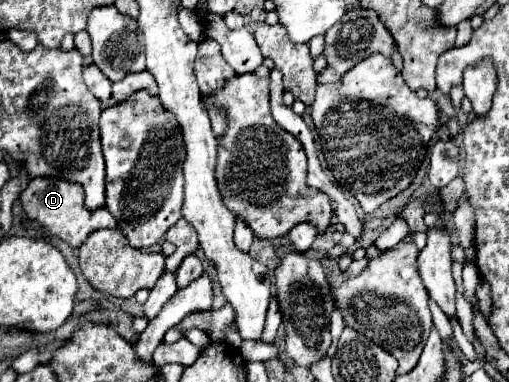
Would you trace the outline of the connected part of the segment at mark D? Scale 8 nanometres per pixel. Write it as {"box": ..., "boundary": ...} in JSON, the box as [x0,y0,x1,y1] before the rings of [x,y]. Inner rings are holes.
{"box":[21,178,115,248],"boundary":[[[35,178],[29,182],[29,188],[23,192],[21,196],[21,204],[23,210],[29,218],[37,220],[41,226],[45,226],[51,234],[59,236],[61,240],[69,242],[71,246],[79,248],[83,244],[83,240],[99,230],[99,228],[115,228],[115,218],[107,212],[107,208],[95,208],[95,212],[91,212],[85,204],[83,204],[83,188],[79,188],[79,184],[71,184],[69,180],[47,180],[47,178]]]}

